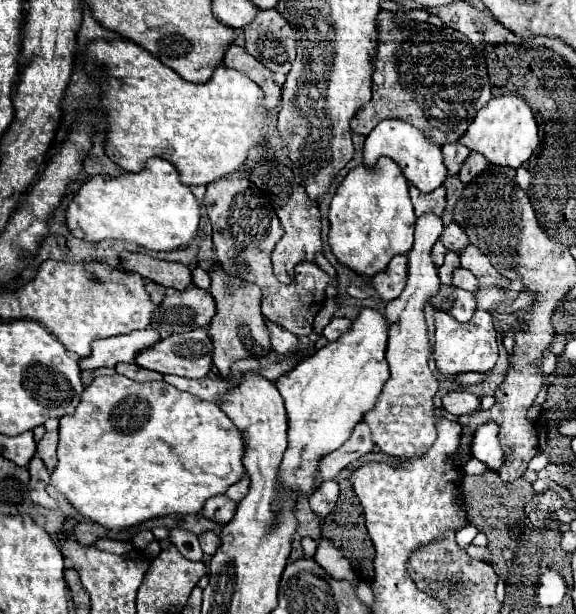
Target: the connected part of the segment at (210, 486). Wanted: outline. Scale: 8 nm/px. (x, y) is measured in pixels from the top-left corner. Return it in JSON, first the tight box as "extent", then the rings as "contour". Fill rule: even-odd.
{"extent":[46,375,246,529],"contour":[[[112,375],[112,377],[98,377],[94,379],[82,393],[82,401],[78,403],[76,411],[72,415],[60,417],[60,441],[58,441],[58,467],[52,471],[52,481],[46,487],[48,493],[58,499],[68,499],[84,517],[100,523],[108,529],[126,529],[132,525],[140,525],[148,519],[160,517],[160,515],[172,515],[172,513],[200,513],[206,499],[214,495],[226,493],[226,489],[234,483],[238,483],[246,471],[242,465],[244,457],[244,445],[242,445],[242,433],[238,433],[238,427],[228,419],[228,415],[212,401],[204,401],[192,393],[178,391],[176,387],[164,383],[164,381],[152,381],[152,383],[136,383],[130,381],[124,375]]]}

